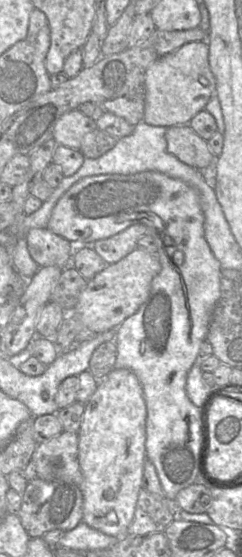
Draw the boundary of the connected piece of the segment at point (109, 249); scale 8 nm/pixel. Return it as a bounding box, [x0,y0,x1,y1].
[95,225,150,265]

